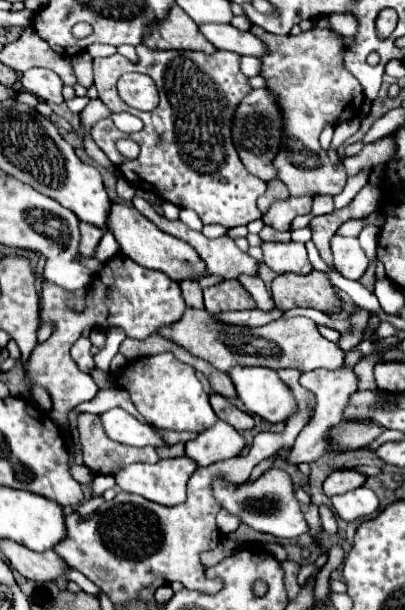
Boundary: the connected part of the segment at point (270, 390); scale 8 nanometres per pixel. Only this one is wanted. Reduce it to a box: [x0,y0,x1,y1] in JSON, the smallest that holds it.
[228,367,298,423]

